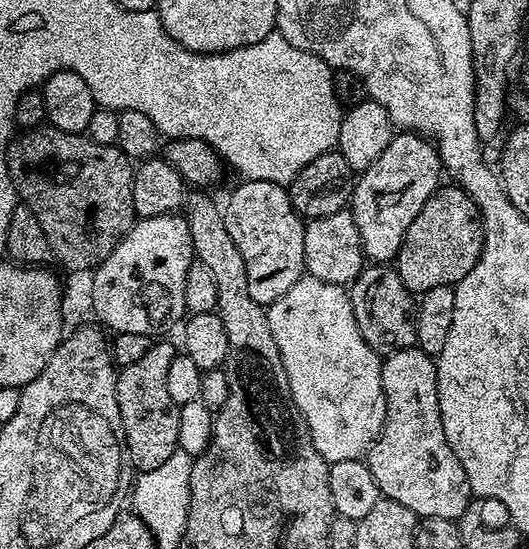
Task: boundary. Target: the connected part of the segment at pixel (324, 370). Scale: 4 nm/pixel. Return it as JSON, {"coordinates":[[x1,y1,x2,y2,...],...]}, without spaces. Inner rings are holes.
{"coordinates":[[302,276,268,308,291,396,327,463,364,459,385,423,382,359,363,340,346,287]]}

